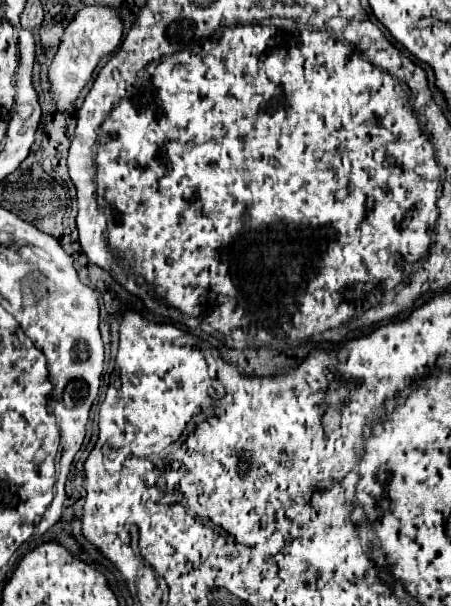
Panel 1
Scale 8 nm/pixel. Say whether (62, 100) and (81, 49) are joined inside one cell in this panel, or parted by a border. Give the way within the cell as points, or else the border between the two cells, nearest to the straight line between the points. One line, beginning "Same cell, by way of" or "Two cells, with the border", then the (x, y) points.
Same cell, by way of (75, 83)

